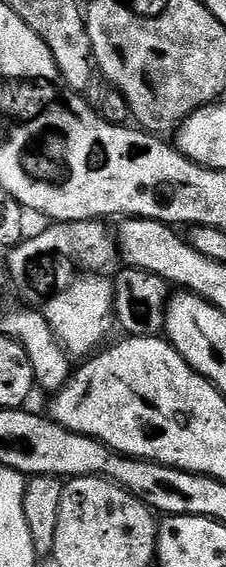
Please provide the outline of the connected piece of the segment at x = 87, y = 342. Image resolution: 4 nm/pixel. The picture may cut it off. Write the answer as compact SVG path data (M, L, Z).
M85 274L80 278L82 280L77 280L74 284L66 283L60 290L54 291L44 301L46 304L43 304L45 318L57 336L57 341L73 358L85 358L96 353L106 343L104 340L109 327L112 329L115 324L112 283L97 274Z

